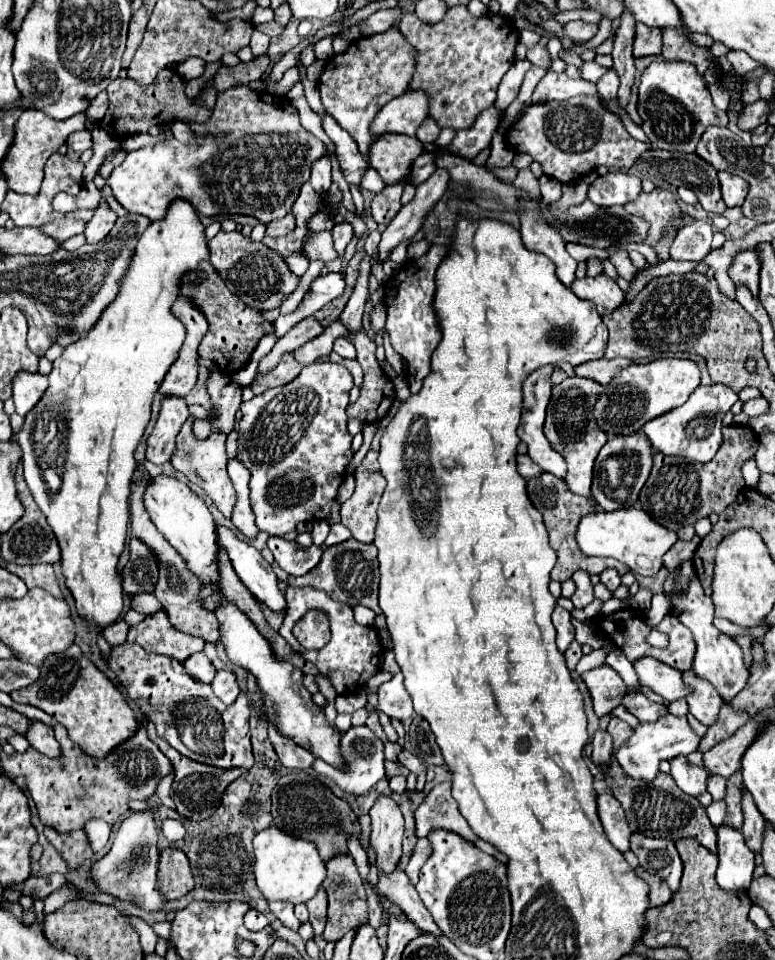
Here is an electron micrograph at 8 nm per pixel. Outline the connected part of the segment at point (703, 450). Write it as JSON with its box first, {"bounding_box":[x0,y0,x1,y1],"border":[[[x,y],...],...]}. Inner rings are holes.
{"bounding_box":[642,385,738,463],"border":[[[700,385],[690,395],[690,401],[686,401],[682,407],[676,407],[676,411],[668,411],[668,415],[660,415],[660,419],[652,423],[646,423],[642,431],[646,433],[652,449],[662,455],[680,455],[696,463],[708,463],[722,445],[722,419],[736,401],[738,395],[726,385]]]}

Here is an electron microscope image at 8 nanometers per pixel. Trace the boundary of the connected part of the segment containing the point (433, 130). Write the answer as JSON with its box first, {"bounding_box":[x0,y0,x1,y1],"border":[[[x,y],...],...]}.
{"bounding_box":[416,119,440,143],"border":[[[426,119],[418,131],[416,131],[416,137],[422,141],[422,143],[432,143],[440,133],[440,127],[436,127],[436,123],[432,123],[432,119]]]}

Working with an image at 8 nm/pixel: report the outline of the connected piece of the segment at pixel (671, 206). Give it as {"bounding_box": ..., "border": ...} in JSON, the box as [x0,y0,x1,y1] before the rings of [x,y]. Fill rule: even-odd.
{"bounding_box":[624,187,694,247],"border":[[[656,187],[652,193],[642,193],[638,195],[634,201],[626,203],[624,209],[632,215],[638,215],[642,219],[646,219],[650,223],[650,231],[648,231],[648,239],[644,241],[646,245],[654,247],[656,239],[660,239],[664,227],[668,227],[670,217],[674,215],[682,215],[684,223],[690,225],[694,219],[684,215],[678,207],[676,195],[664,187]]]}

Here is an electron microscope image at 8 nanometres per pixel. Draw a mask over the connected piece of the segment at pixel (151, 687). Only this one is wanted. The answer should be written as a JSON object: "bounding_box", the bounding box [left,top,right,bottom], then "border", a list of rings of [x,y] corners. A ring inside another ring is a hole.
{"bounding_box":[108,643,254,769],"border":[[[122,643],[114,647],[108,665],[128,691],[130,699],[136,701],[140,711],[146,713],[156,725],[158,735],[184,757],[220,769],[252,767],[254,757],[248,737],[250,709],[244,695],[240,695],[234,705],[224,705],[220,699],[216,699],[216,695],[212,695],[208,685],[194,681],[180,661],[166,655],[148,653],[136,643]]]}

